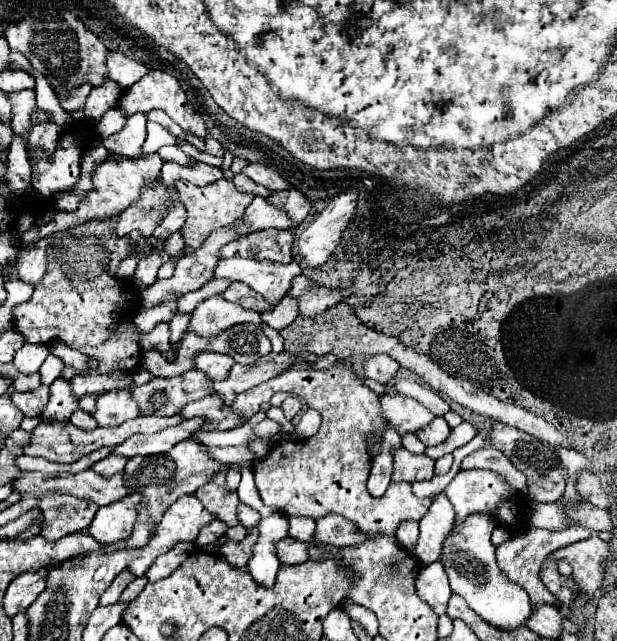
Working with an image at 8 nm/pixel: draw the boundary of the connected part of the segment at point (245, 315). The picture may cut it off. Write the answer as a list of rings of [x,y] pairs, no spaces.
[[[215,295],[201,301],[191,313],[189,329],[195,333],[215,337],[221,329],[229,329],[237,323],[255,323],[261,325],[261,317],[255,311],[247,311],[237,303],[229,303],[223,297]]]

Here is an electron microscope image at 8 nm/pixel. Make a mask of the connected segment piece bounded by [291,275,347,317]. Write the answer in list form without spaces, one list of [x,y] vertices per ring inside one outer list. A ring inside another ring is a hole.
[[[299,275],[293,279],[291,295],[299,303],[301,317],[315,317],[317,313],[323,313],[327,307],[337,305],[341,301],[341,295],[347,295],[347,291],[331,291],[319,285],[311,285],[307,277]]]

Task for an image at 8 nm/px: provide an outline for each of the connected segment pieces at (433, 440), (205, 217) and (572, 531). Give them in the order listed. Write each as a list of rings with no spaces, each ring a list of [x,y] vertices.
[[[435,417],[425,429],[417,431],[417,437],[425,443],[425,445],[439,445],[445,443],[449,437],[449,425],[445,423],[443,417]]]
[[[177,181],[177,191],[179,191],[179,197],[187,209],[187,221],[185,221],[183,227],[181,227],[181,233],[183,233],[183,239],[185,239],[185,245],[193,245],[193,249],[197,249],[211,231],[219,229],[219,227],[225,227],[225,225],[231,225],[235,223],[237,219],[241,219],[245,207],[251,203],[253,195],[249,193],[239,193],[231,181],[215,181],[211,185],[205,185],[205,187],[195,187],[195,185],[189,185],[187,181]]]
[[[573,525],[573,527],[569,527],[569,529],[561,531],[561,533],[553,533],[553,531],[547,531],[547,529],[529,527],[529,529],[525,529],[525,533],[511,537],[509,541],[505,541],[505,545],[501,545],[501,549],[497,549],[497,557],[499,557],[497,559],[497,565],[499,565],[501,573],[505,573],[505,577],[509,581],[521,585],[527,591],[533,607],[537,607],[541,603],[547,603],[547,605],[553,605],[553,607],[561,607],[561,601],[557,601],[557,597],[539,579],[539,569],[541,569],[545,557],[549,553],[553,553],[555,549],[567,547],[567,545],[571,545],[575,541],[583,541],[583,539],[587,539],[591,535],[595,535],[595,531],[591,531],[591,529],[583,527],[583,525]]]

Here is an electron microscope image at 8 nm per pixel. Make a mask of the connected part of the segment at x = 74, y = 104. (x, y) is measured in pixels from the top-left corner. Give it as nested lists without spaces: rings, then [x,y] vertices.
[[[85,83],[81,87],[73,89],[73,91],[69,93],[68,98],[60,98],[61,106],[63,107],[63,109],[65,109],[67,113],[71,113],[71,111],[75,111],[77,109],[83,109],[86,103],[86,99],[91,90],[92,87],[89,83]]]

